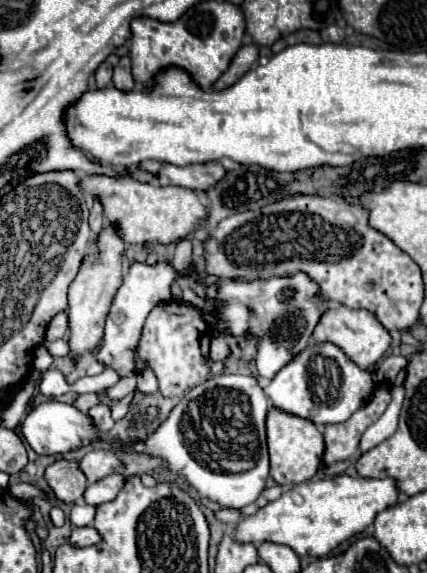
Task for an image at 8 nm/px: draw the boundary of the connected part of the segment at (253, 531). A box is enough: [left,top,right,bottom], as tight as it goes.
[235,475,399,557]

